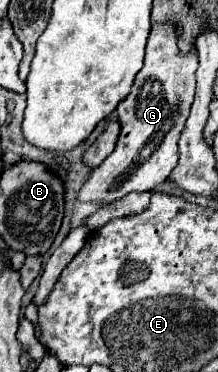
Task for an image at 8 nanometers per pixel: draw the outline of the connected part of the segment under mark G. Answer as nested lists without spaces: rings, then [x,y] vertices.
[[[172,20],[152,24],[152,32],[146,44],[144,68],[138,72],[130,94],[118,104],[116,114],[122,124],[116,150],[92,170],[88,182],[82,186],[72,226],[84,224],[84,220],[100,206],[110,204],[130,192],[154,190],[164,182],[178,164],[178,136],[190,114],[194,102],[194,72],[198,68],[198,54],[192,48],[188,54],[178,50],[178,28]]]

